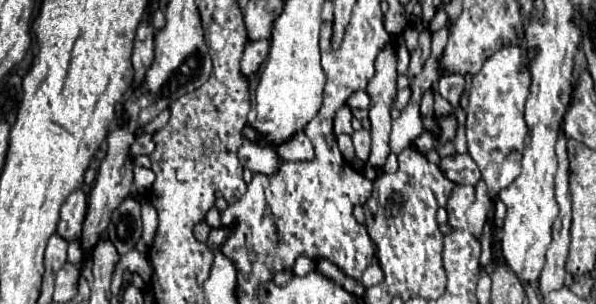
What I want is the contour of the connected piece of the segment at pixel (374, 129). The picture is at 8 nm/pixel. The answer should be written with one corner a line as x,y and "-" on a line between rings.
387,43
375,59
375,75
367,83
367,95
371,99
369,121
371,121
371,157
369,165
383,173
383,165
389,157
389,133
391,133
391,107
397,97
397,53
393,43

